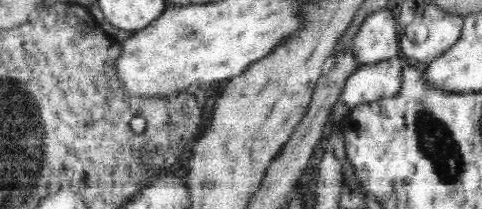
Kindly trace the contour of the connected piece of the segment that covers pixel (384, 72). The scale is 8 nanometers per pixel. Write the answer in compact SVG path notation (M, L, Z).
M394 57L376 64L358 65L348 78L338 100L348 107L390 98L401 90L403 64L401 57Z

